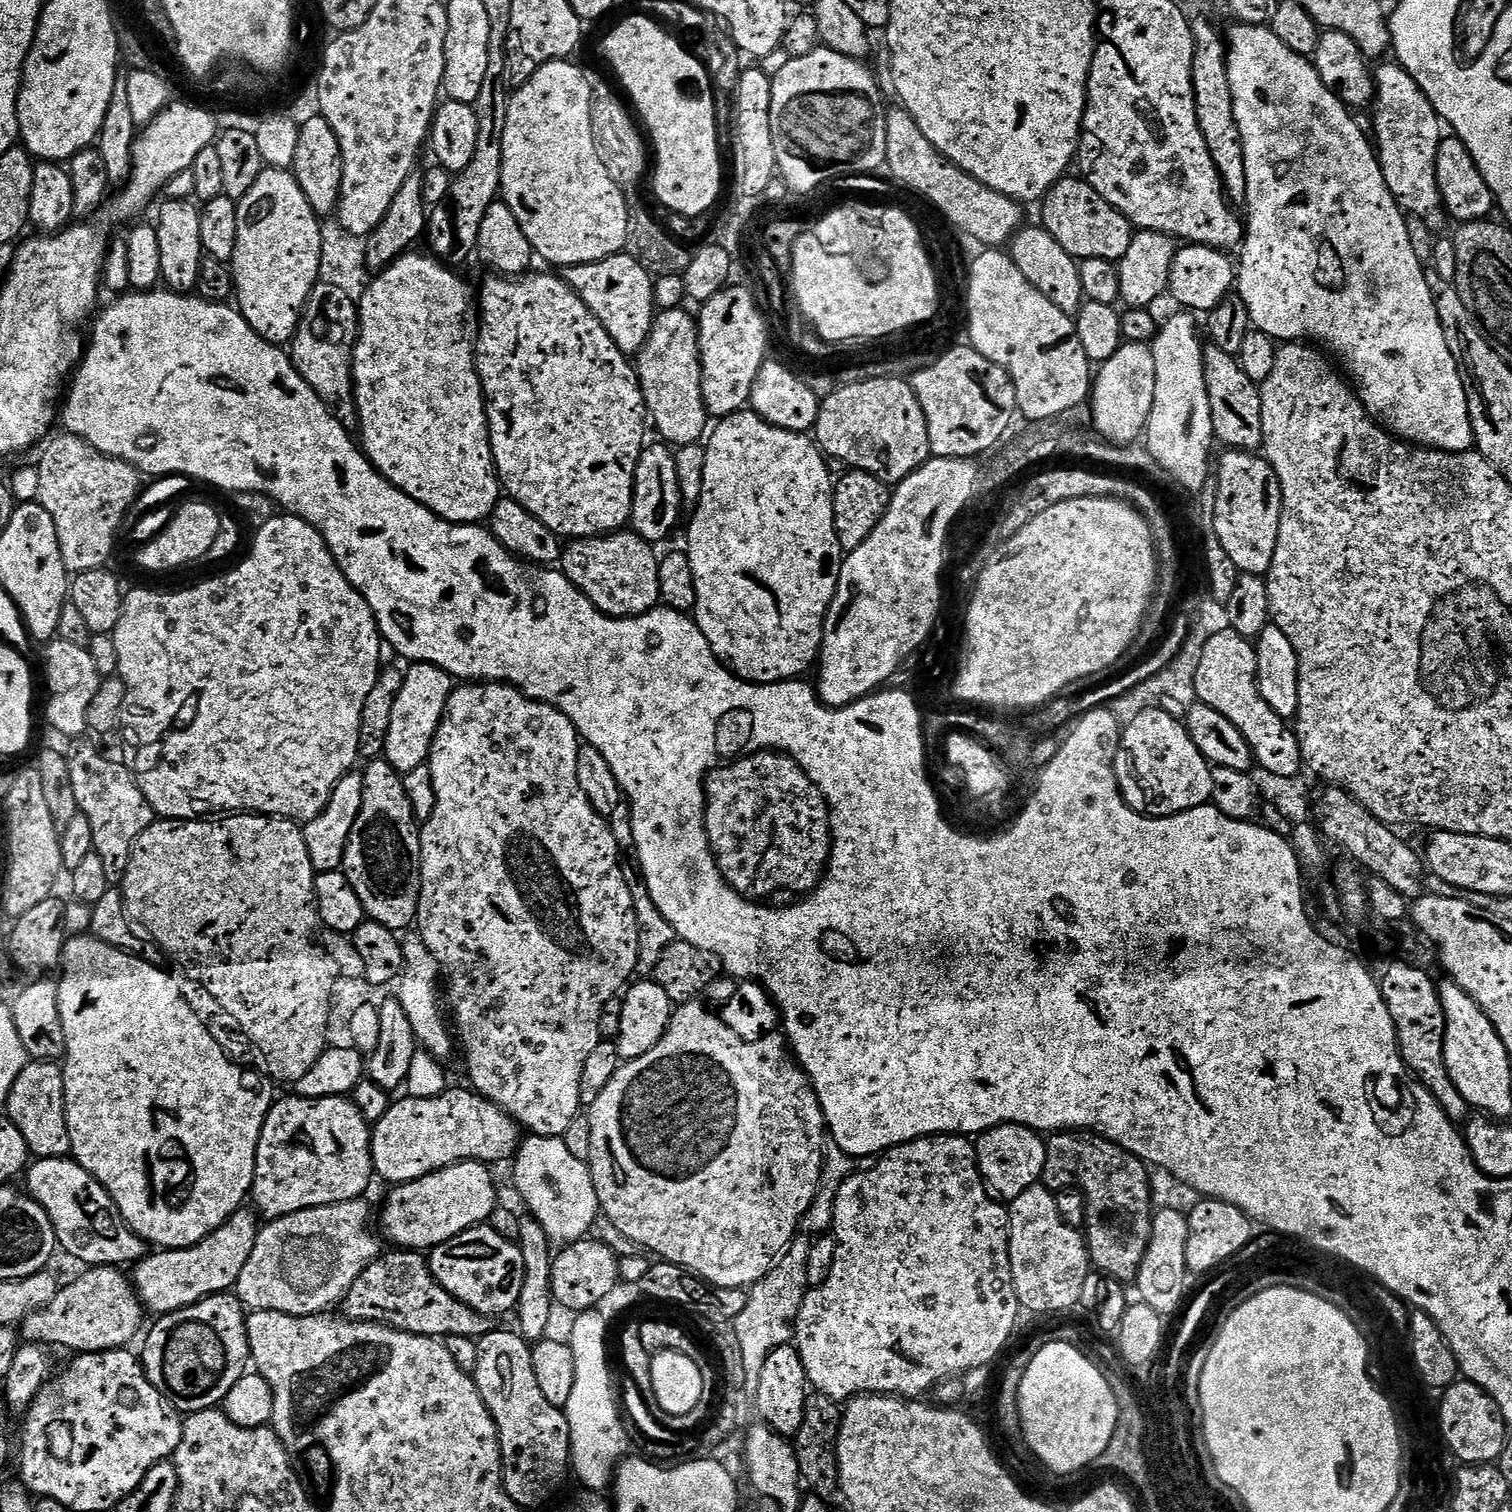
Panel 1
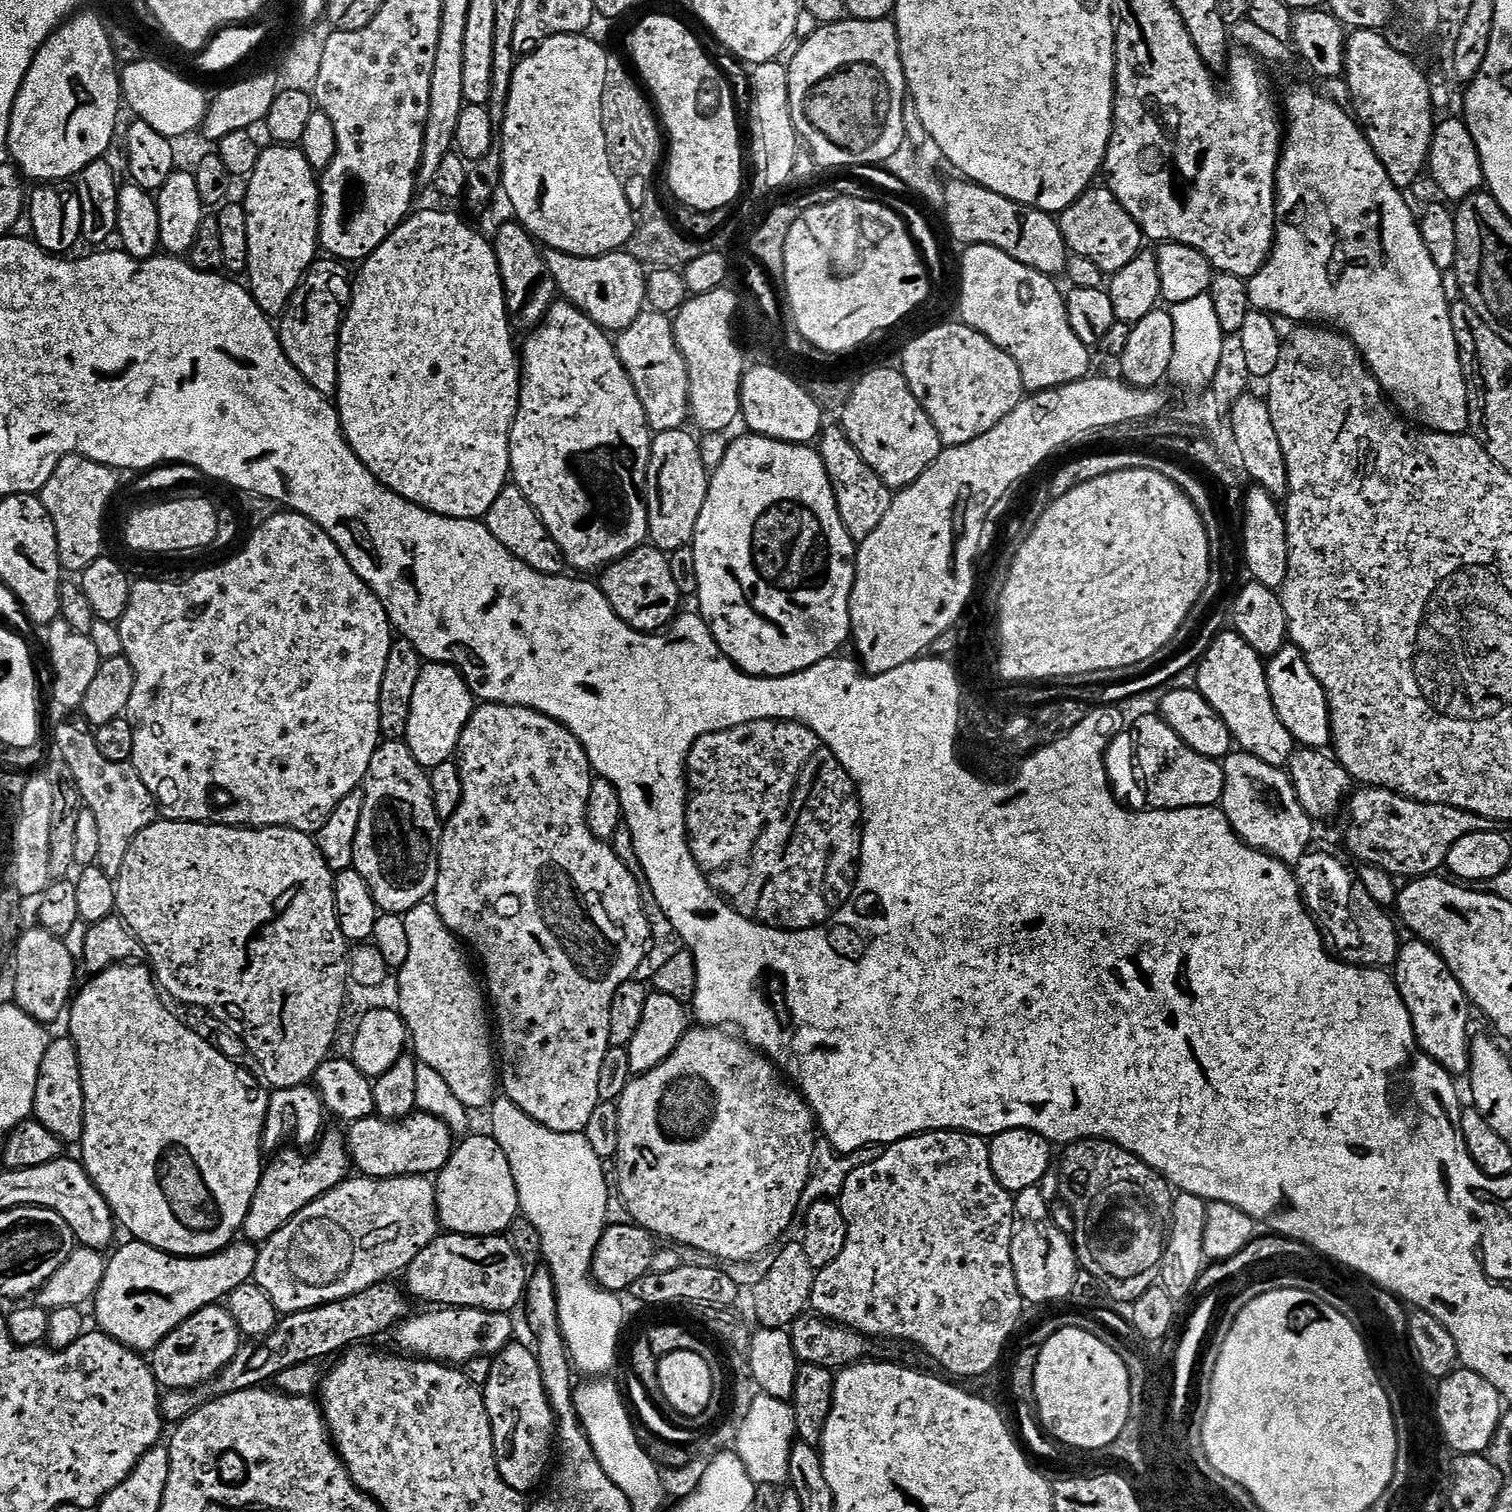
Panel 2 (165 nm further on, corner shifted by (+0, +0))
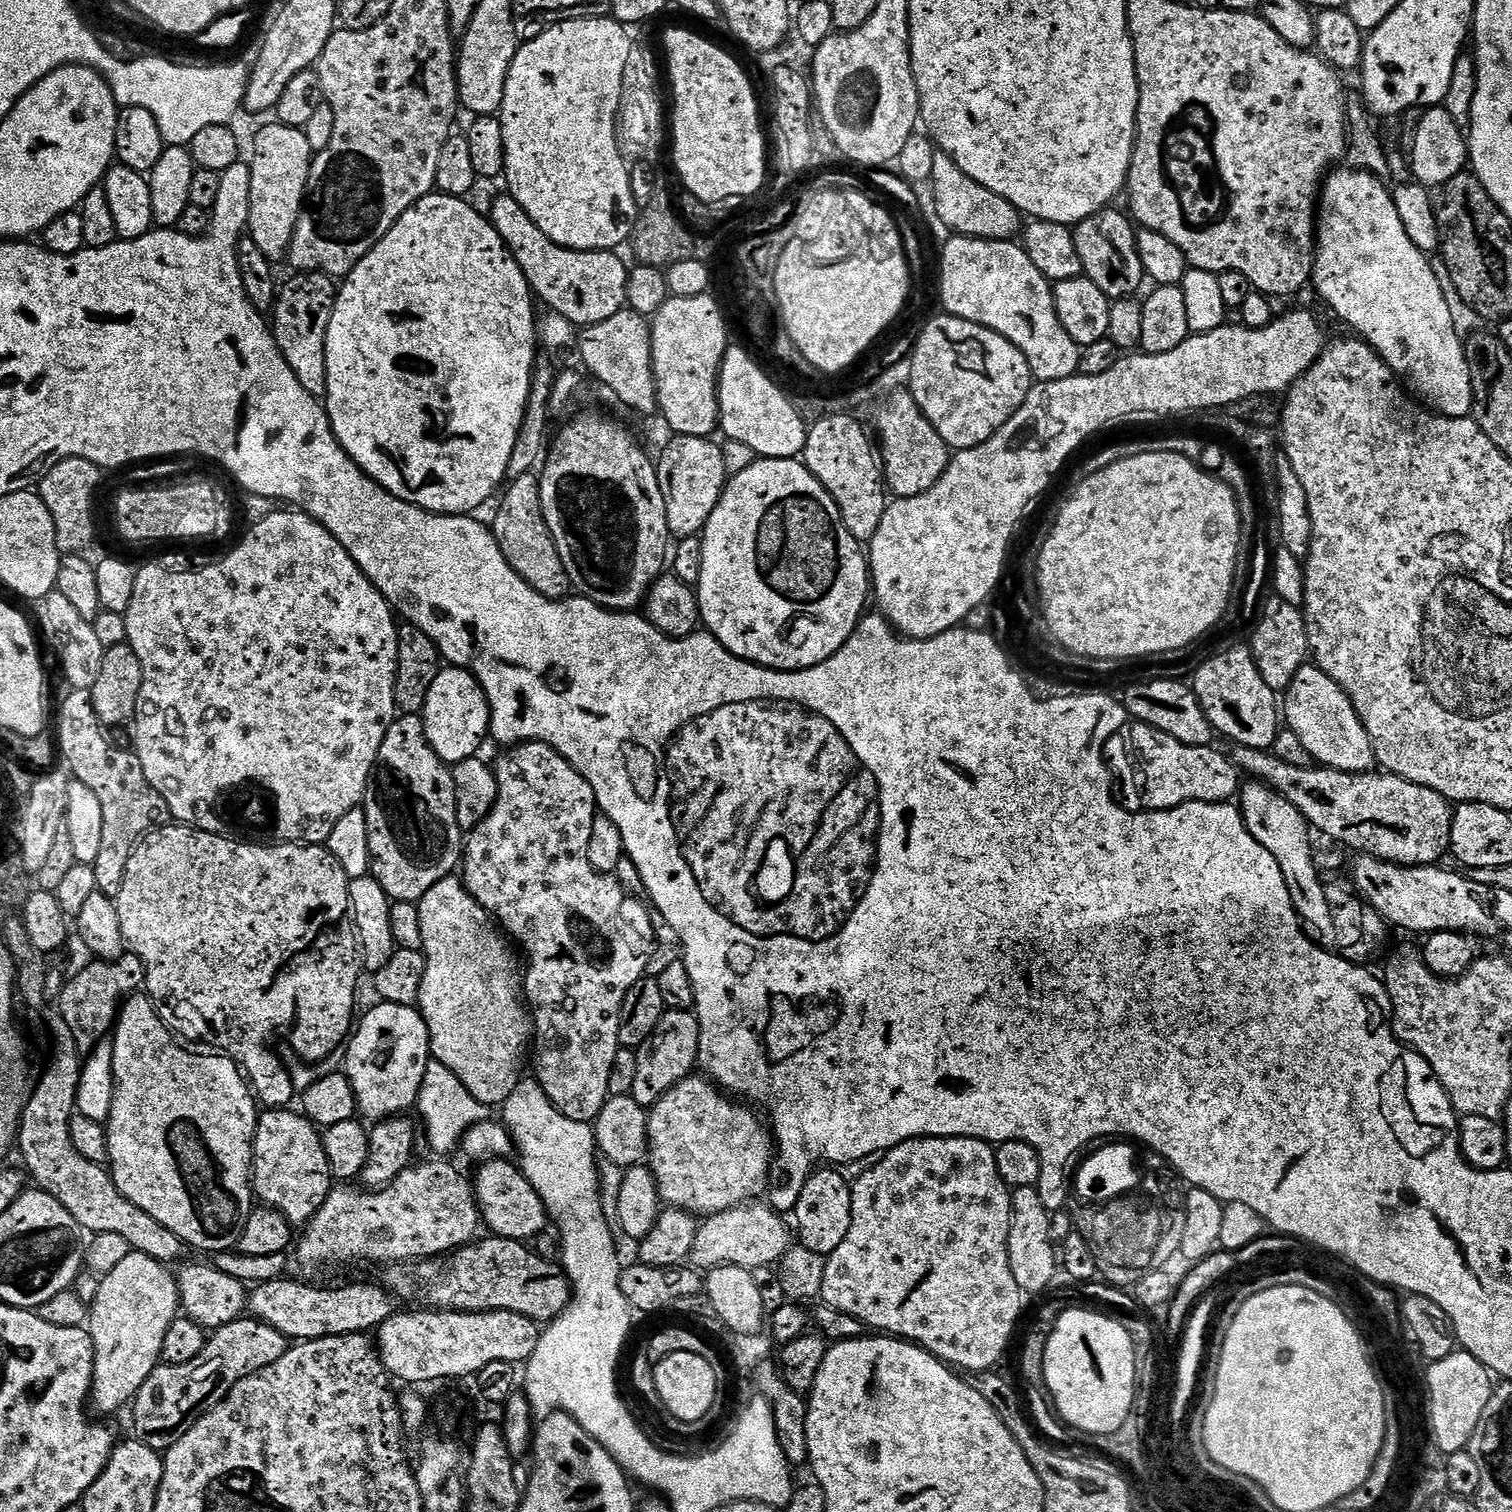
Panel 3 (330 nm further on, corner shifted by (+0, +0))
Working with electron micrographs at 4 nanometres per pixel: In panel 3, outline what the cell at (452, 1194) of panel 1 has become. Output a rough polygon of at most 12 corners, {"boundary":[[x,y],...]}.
{"boundary":[[511,1159],[474,1175],[491,1235],[528,1242],[550,1217]]}

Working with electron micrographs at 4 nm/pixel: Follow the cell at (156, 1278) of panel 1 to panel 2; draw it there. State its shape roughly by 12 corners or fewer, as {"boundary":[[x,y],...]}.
{"boundary":[[257,1245],[106,1260],[99,1331],[141,1354],[255,1277]]}

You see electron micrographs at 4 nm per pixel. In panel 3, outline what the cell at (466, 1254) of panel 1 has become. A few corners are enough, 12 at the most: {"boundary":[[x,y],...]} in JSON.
{"boundary":[[379,1283],[255,1285],[248,1308],[289,1341],[368,1334],[394,1315]]}

